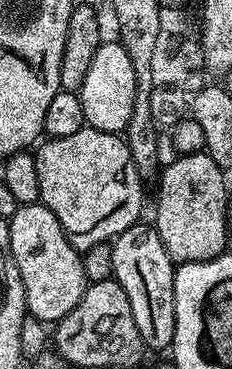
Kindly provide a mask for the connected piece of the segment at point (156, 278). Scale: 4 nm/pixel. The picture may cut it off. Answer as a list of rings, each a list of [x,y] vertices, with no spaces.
[[[145,222],[132,225],[112,241],[112,268],[113,279],[122,282],[126,276],[126,260],[130,263],[132,271],[138,275],[142,283],[142,296],[146,299],[146,317],[143,315],[138,322],[138,328],[142,331],[142,343],[147,349],[169,349],[174,343],[174,331],[176,330],[176,298],[174,295],[174,270],[175,261],[166,247],[163,233],[149,228]]]

